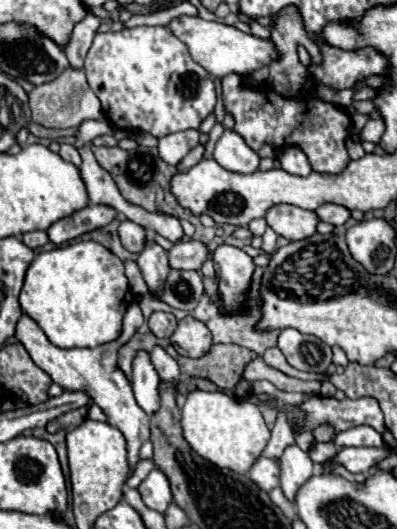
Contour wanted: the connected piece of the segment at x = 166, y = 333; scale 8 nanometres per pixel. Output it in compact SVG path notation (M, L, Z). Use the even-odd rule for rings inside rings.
M152 312L152 316L148 318L148 326L150 330L160 336L160 338L170 338L174 328L176 328L178 320L174 314L166 314L166 312Z

